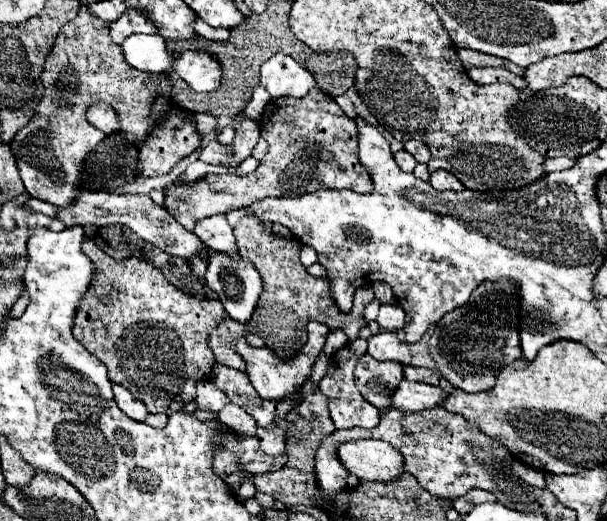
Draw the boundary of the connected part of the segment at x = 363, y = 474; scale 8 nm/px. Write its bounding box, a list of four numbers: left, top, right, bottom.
[338,440,404,482]

